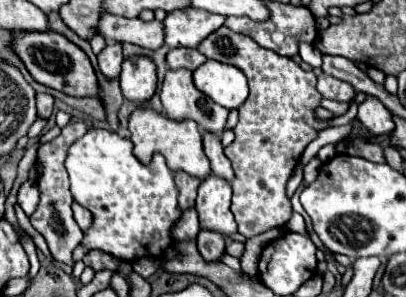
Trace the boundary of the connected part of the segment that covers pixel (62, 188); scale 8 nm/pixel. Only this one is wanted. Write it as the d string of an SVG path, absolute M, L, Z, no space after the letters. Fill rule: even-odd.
M75 121L75 123L69 123L57 139L49 141L49 143L43 143L37 151L37 163L41 167L41 173L37 177L37 187L39 187L39 203L37 203L37 209L35 213L29 217L31 219L31 225L43 235L47 247L49 247L49 253L55 261L59 263L65 263L65 265L75 265L75 261L71 259L73 255L73 249L81 243L83 239L83 231L79 229L79 225L75 223L73 219L73 211L71 211L71 203L73 203L73 197L71 197L71 191L69 191L69 177L67 177L67 171L65 171L65 155L67 155L67 149L73 141L77 141L79 137L83 137L85 133L89 131L89 127L83 123L83 121Z

